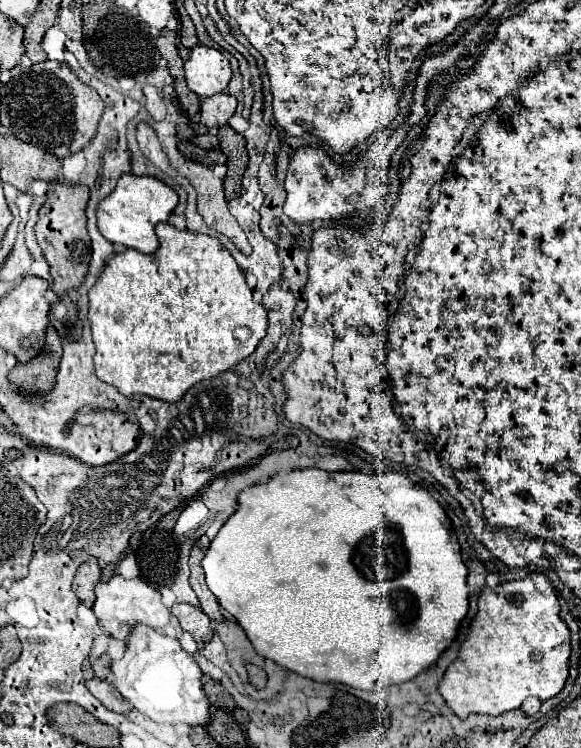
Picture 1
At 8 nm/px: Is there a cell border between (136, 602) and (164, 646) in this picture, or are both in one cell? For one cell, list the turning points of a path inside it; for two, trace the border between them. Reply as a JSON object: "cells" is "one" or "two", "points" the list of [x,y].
{"cells":"two","points":[[126,643],[128,642],[128,637],[132,634],[133,628],[138,625],[150,626],[153,630],[156,630],[157,632],[163,632]]}

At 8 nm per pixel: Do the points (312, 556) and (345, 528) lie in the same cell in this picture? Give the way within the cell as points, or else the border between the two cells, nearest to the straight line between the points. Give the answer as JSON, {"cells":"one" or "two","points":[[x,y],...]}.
{"cells":"one","points":[[329,544]]}

